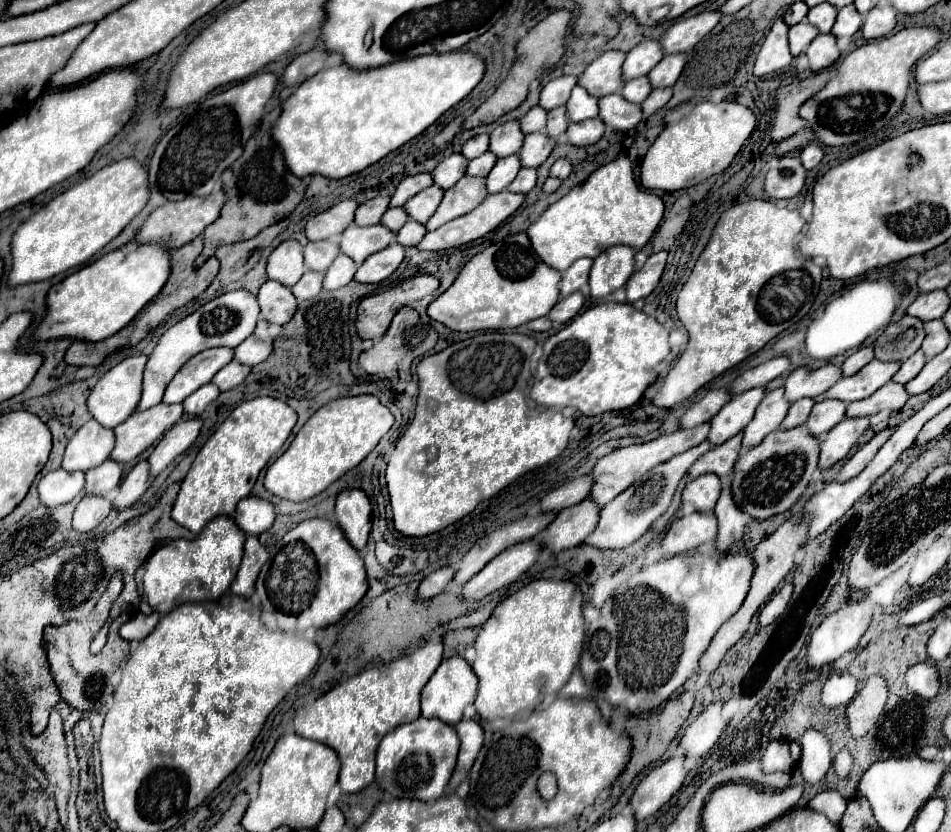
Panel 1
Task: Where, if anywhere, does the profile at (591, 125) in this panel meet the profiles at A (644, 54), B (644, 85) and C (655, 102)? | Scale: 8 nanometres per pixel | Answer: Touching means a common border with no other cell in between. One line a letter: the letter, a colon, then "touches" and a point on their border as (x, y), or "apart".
A: apart
B: apart
C: apart

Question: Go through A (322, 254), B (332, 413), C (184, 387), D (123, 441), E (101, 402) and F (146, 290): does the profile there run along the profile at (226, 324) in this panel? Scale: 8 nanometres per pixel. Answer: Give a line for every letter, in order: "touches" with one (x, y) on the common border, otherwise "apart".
A: apart
B: apart
C: touches (190, 359)
D: touches (150, 406)
E: touches (142, 386)
F: apart

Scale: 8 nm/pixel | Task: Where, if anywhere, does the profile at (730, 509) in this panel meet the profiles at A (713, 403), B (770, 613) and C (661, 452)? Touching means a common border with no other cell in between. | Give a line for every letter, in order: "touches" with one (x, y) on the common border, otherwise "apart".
A: apart
B: apart
C: apart

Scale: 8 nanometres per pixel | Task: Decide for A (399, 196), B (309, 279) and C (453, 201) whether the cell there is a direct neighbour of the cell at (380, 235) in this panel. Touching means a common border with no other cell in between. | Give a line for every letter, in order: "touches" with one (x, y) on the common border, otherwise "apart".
A: apart
B: apart
C: apart

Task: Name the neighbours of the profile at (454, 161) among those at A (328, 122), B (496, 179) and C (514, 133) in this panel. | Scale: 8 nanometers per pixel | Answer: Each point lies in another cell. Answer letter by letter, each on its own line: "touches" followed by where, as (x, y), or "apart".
A: apart
B: apart
C: apart

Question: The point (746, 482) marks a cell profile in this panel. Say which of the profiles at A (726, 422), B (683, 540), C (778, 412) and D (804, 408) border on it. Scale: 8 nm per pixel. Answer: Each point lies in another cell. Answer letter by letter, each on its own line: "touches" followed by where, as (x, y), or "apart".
A: apart
B: apart
C: touches (762, 440)
D: touches (792, 426)

